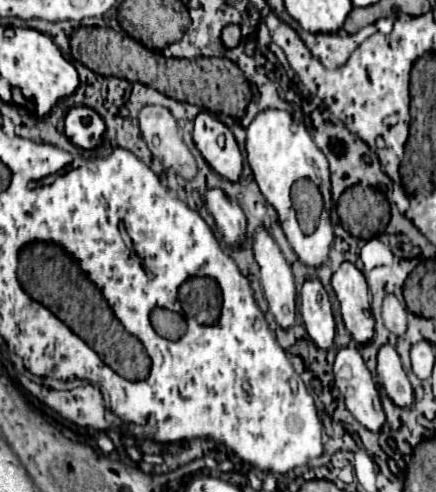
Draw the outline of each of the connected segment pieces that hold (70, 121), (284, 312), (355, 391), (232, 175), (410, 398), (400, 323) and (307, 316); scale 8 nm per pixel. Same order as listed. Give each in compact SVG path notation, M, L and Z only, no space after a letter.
M90 107L70 109L66 115L66 135L82 149L92 151L104 141L104 121Z
M258 229L252 241L254 257L262 273L262 289L268 309L278 325L288 331L296 323L296 287L290 265L266 229Z
M348 345L348 347L342 347L338 353L336 353L336 359L334 359L334 381L336 381L336 387L340 389L340 393L344 395L344 401L346 401L346 407L348 411L370 431L380 431L382 425L386 423L386 413L382 409L382 403L380 403L380 395L374 387L374 381L372 381L372 375L368 371L368 367L364 365L364 359L362 355L358 353L356 345Z
M202 111L194 121L192 137L196 149L220 177L232 183L238 181L242 175L242 155L232 131L224 123L208 111Z
M384 345L378 351L378 375L382 377L384 391L398 407L412 407L414 403L414 389L408 381L406 371L402 369L400 357L392 345Z
M386 295L384 303L382 303L382 321L384 327L394 333L394 335L404 335L408 329L408 319L406 319L406 307L394 297L394 295Z
M310 279L302 287L300 313L306 325L306 331L318 349L332 349L334 345L334 315L328 301L328 293L318 279Z

